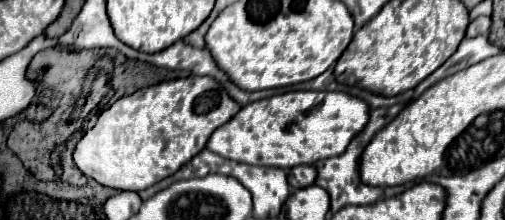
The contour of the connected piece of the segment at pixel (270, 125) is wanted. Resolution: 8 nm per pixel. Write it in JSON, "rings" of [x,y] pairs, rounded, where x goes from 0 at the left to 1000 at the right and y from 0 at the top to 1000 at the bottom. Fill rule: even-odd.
{"rings":[[[574,414],[479,486],[479,505],[463,523],[463,541],[455,541],[448,568],[424,595],[408,668],[448,723],[491,750],[535,750],[554,768],[578,768],[586,750],[622,750],[630,723],[677,705],[693,632],[709,614],[717,577],[725,577],[725,541],[733,541],[729,523],[733,523],[733,486],[725,459],[677,414]]]}

